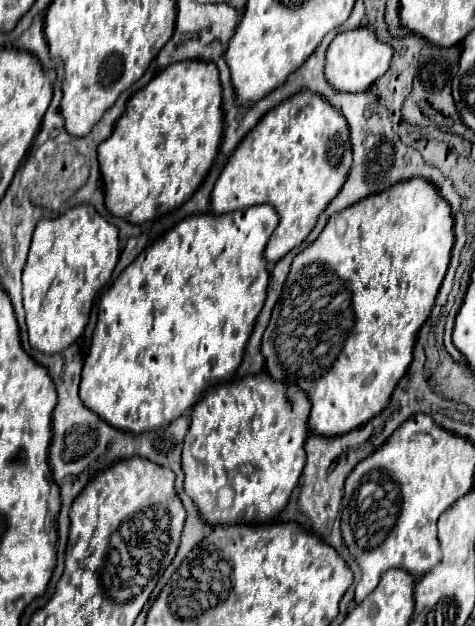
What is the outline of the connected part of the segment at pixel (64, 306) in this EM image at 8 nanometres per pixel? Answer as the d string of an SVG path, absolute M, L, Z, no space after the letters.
M81 203L61 217L49 221L43 219L37 223L27 265L23 269L23 307L27 315L29 345L41 353L59 353L73 341L77 341L87 325L93 299L97 291L111 279L111 273L119 261L119 235L117 227L107 223L93 205Z

